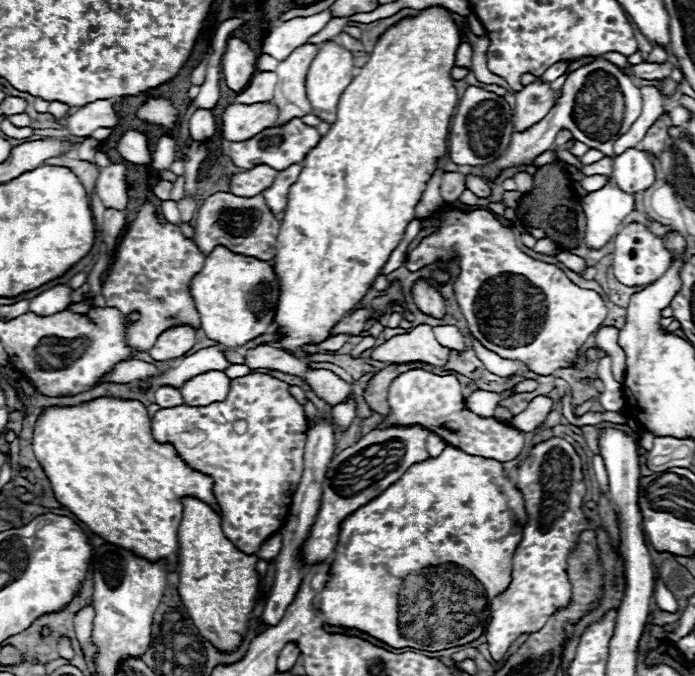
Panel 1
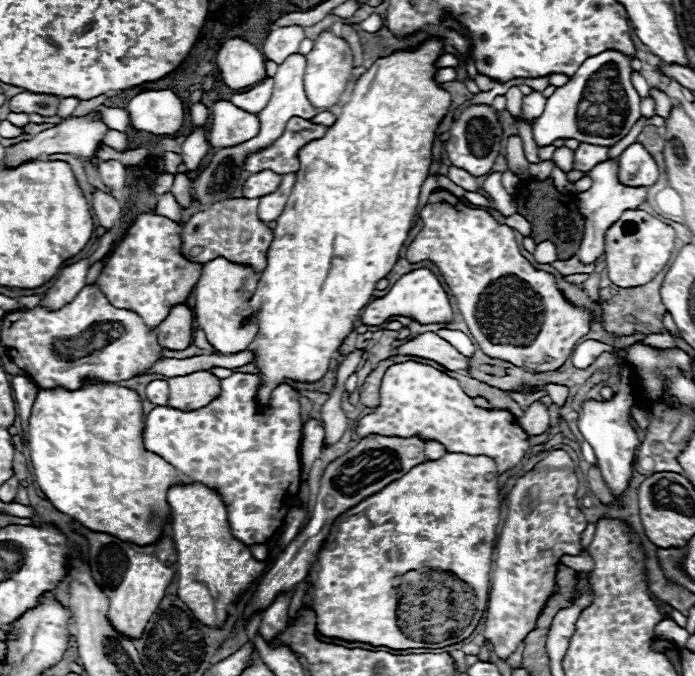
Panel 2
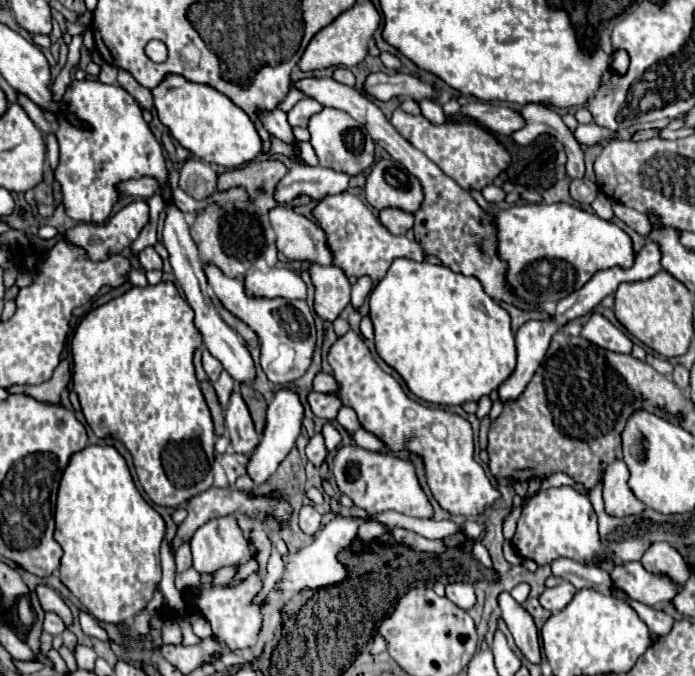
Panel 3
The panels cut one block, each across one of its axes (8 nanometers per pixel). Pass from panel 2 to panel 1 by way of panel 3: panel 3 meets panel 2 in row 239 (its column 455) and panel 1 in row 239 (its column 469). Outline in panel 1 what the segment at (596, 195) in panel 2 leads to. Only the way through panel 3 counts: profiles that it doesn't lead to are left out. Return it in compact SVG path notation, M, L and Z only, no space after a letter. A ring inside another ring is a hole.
M612 178L588 196L582 198L582 212L586 216L584 244L588 248L600 250L616 234L618 224L634 210L634 194L622 192Z

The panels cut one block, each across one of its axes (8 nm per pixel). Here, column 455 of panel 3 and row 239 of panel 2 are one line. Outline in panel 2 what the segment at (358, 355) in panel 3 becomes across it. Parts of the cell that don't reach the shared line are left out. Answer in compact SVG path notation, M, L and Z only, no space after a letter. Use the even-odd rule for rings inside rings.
M436 190L428 196L426 206L420 210L422 230L406 248L408 262L430 260L444 274L452 294L458 300L458 310L464 316L470 334L484 354L490 358L508 360L530 372L560 368L590 328L590 316L586 308L570 306L556 288L556 280L542 270L536 270L518 250L514 230L506 224L498 224L484 208L468 208L454 194Z

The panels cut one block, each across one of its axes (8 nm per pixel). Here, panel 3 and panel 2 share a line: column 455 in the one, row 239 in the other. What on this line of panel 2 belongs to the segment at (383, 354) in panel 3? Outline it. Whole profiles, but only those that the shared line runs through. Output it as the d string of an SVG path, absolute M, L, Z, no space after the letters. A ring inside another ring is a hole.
M434 38L434 40L426 40L424 44L420 44L416 50L406 50L406 52L396 52L392 56L386 58L378 58L362 76L360 80L352 86L346 102L338 108L338 120L336 124L332 124L328 128L328 132L318 138L308 142L300 152L298 152L298 160L300 160L300 168L296 172L296 182L292 188L292 194L286 202L284 212L278 216L276 220L276 228L274 228L274 240L268 248L266 254L266 268L260 274L256 292L250 300L250 312L256 316L256 324L258 324L258 334L250 344L250 350L254 352L254 366L256 366L256 376L262 380L258 392L256 392L256 404L260 408L260 412L264 412L266 408L270 408L270 392L284 384L286 380L294 380L294 382L318 382L326 376L326 372L330 370L330 360L334 360L338 348L342 346L342 342L348 338L348 334L354 330L356 320L360 318L360 312L366 308L366 304L372 298L372 292L376 290L376 284L388 276L388 272L394 268L396 260L398 260L398 252L404 244L404 240L408 238L414 214L416 214L416 206L418 206L418 198L420 198L420 186L424 184L428 170L430 170L430 162L432 162L432 142L436 138L436 128L442 122L442 118L448 112L450 106L450 94L444 92L440 88L440 84L436 84L432 80L432 76L436 74L434 62L440 56L444 48L444 40Z

